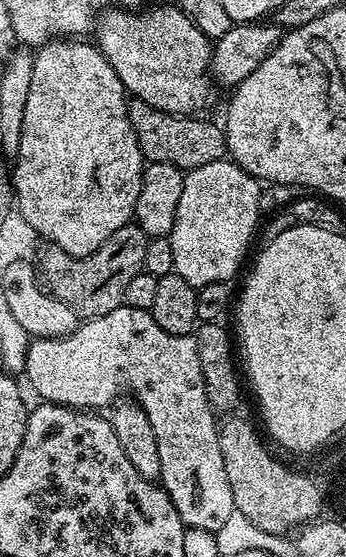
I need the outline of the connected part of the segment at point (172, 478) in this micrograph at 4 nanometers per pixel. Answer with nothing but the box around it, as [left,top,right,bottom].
[25,304,235,533]

